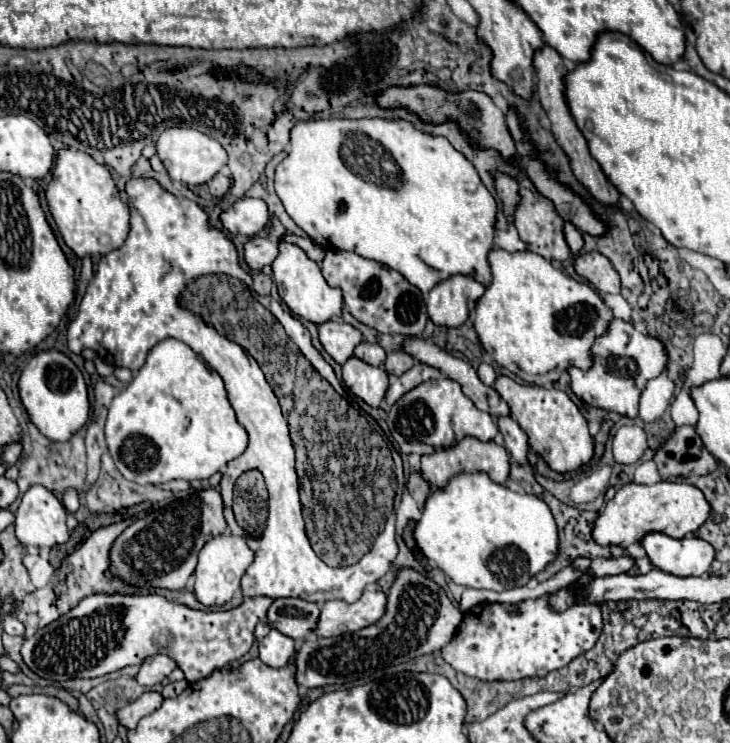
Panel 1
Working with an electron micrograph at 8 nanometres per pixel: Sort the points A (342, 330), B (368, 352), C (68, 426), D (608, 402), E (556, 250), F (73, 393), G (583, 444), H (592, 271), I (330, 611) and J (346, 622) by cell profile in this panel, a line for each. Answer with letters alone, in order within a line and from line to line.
A
B
C F
D
E
G
H
I J

